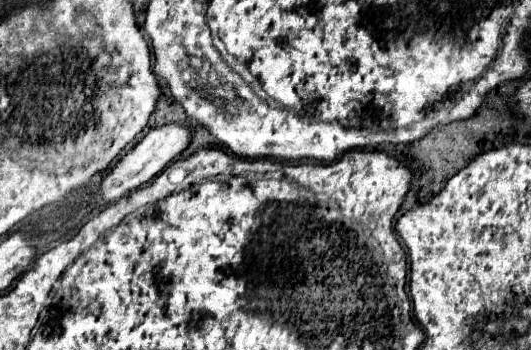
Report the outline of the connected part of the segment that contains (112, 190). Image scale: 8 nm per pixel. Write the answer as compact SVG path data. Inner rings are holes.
M165 124L165 126L159 126L159 128L153 128L117 166L113 166L107 176L103 178L101 182L101 188L99 188L99 194L103 200L117 200L125 194L129 194L131 190L135 188L141 188L143 184L147 184L149 180L153 180L175 156L179 156L189 144L191 144L191 138L193 138L193 132L189 126L185 124Z

